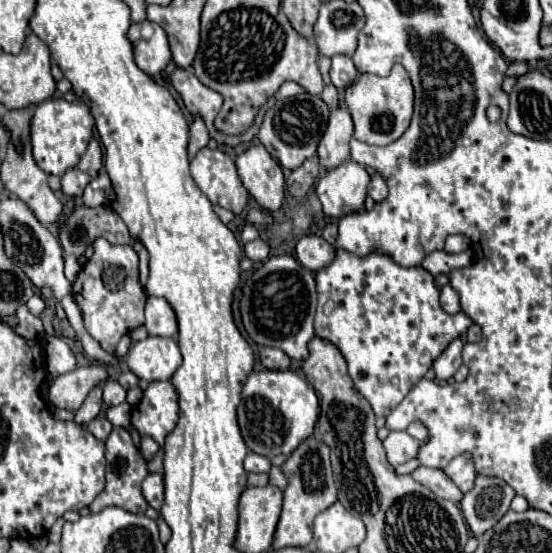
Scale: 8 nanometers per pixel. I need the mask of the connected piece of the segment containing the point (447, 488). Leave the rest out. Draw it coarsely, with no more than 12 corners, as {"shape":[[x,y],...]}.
{"shape":[[418,466],[412,478],[450,502],[460,490],[442,470]]}

